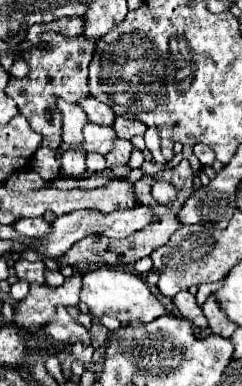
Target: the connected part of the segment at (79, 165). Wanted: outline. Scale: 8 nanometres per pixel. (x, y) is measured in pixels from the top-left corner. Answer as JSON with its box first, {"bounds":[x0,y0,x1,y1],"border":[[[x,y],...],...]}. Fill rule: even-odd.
{"bounds":[60,147,86,177],"border":[[[70,147],[60,155],[62,161],[62,171],[68,177],[82,177],[86,173],[86,151],[78,149],[78,147]]]}

